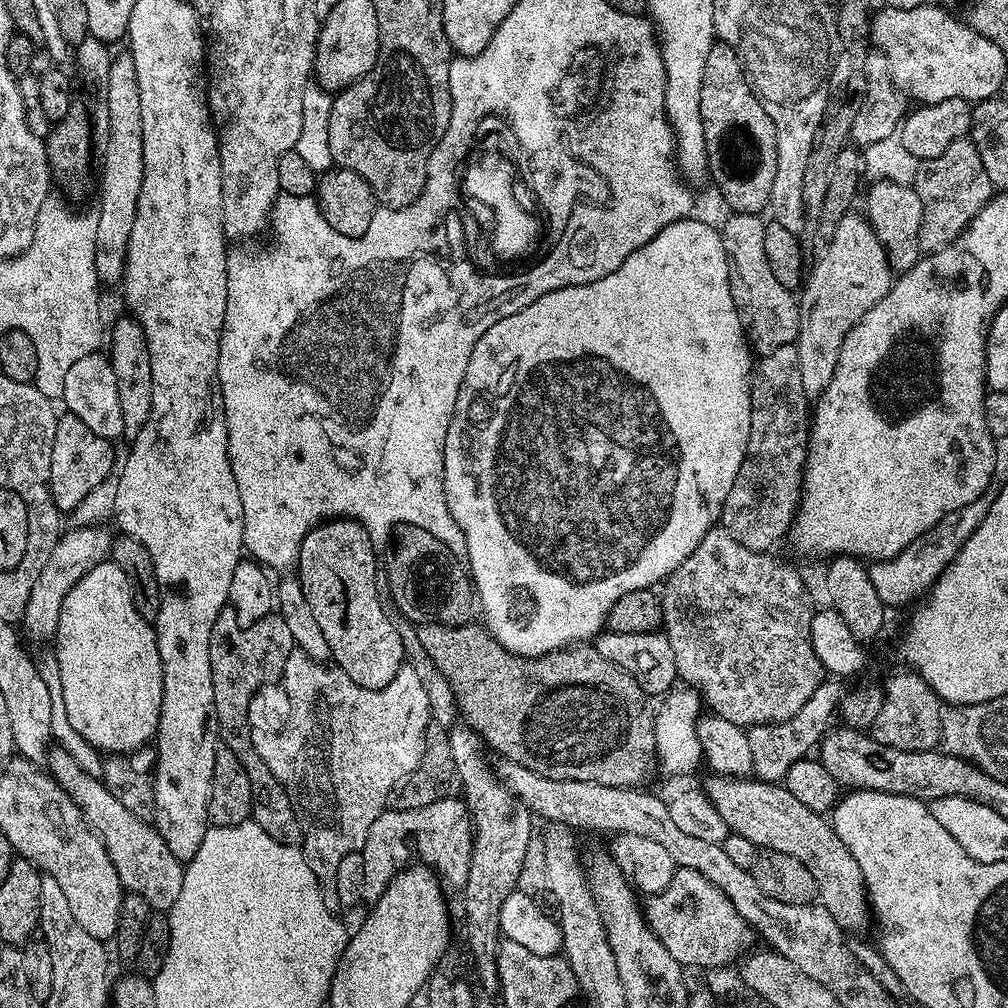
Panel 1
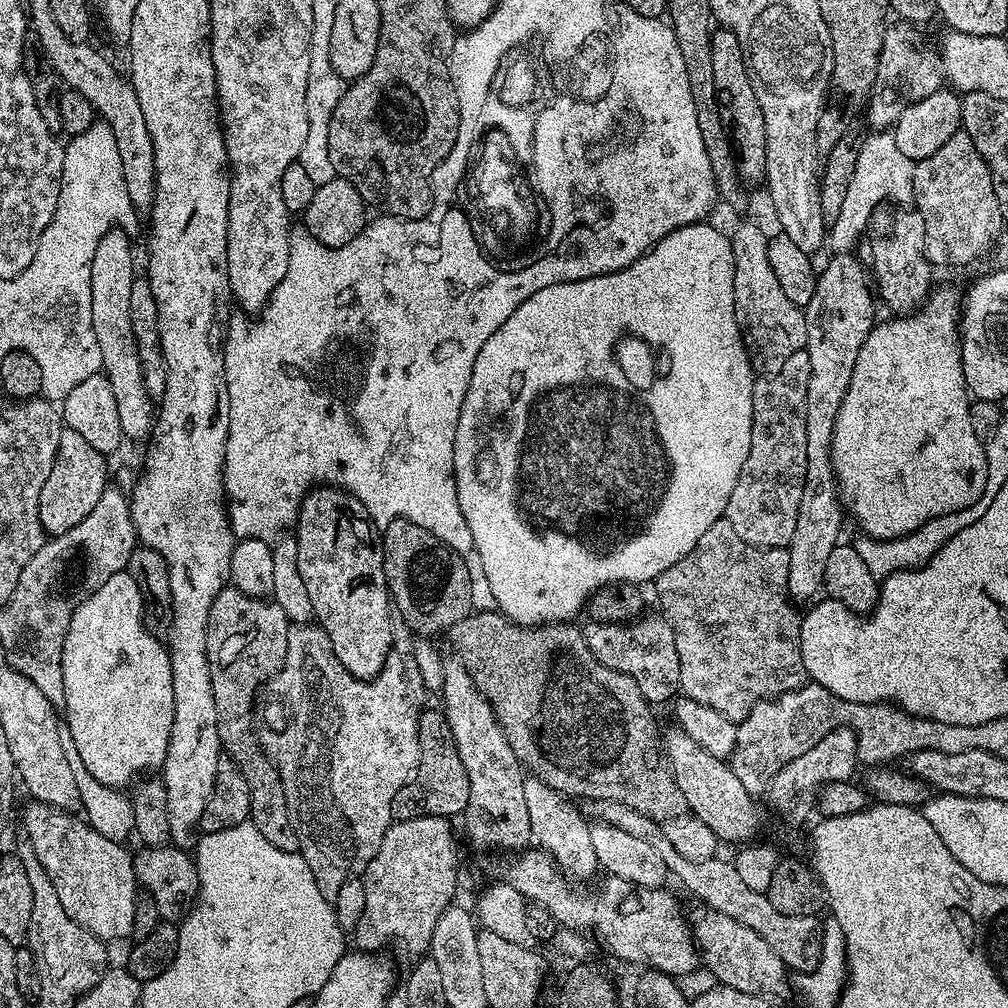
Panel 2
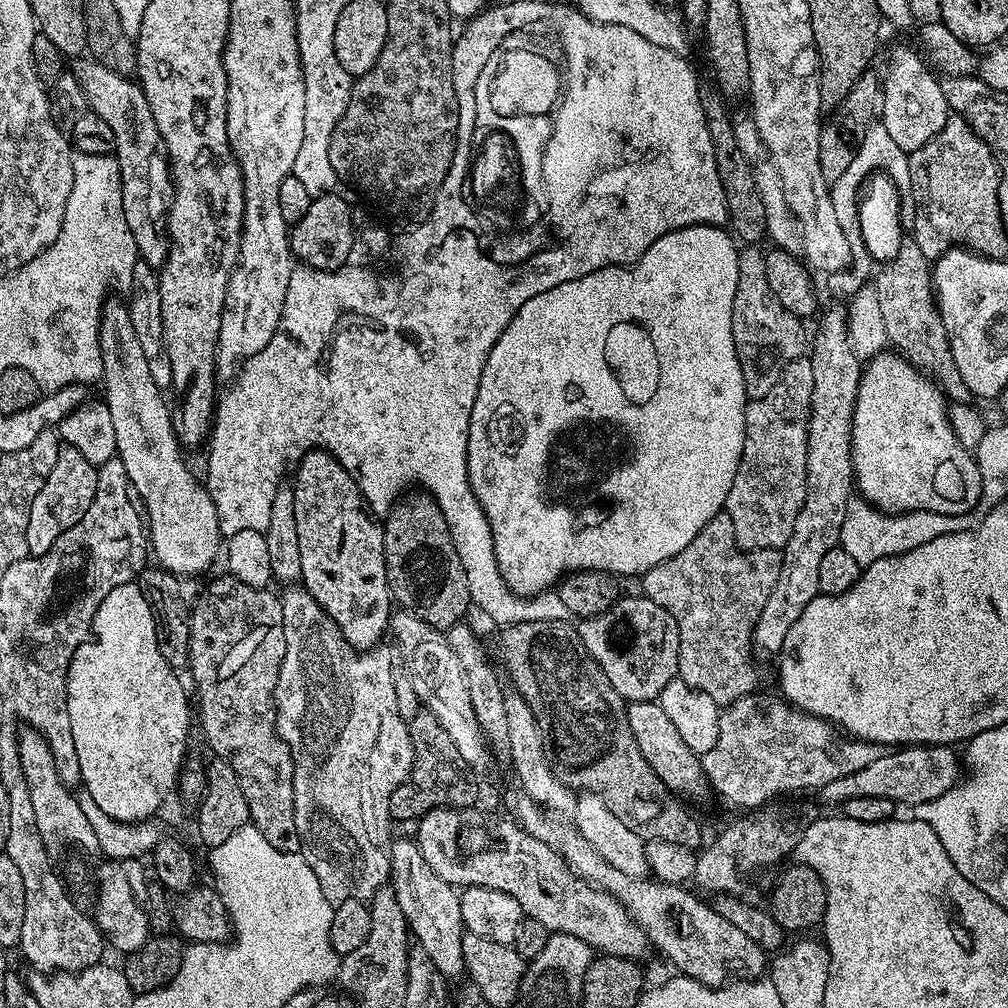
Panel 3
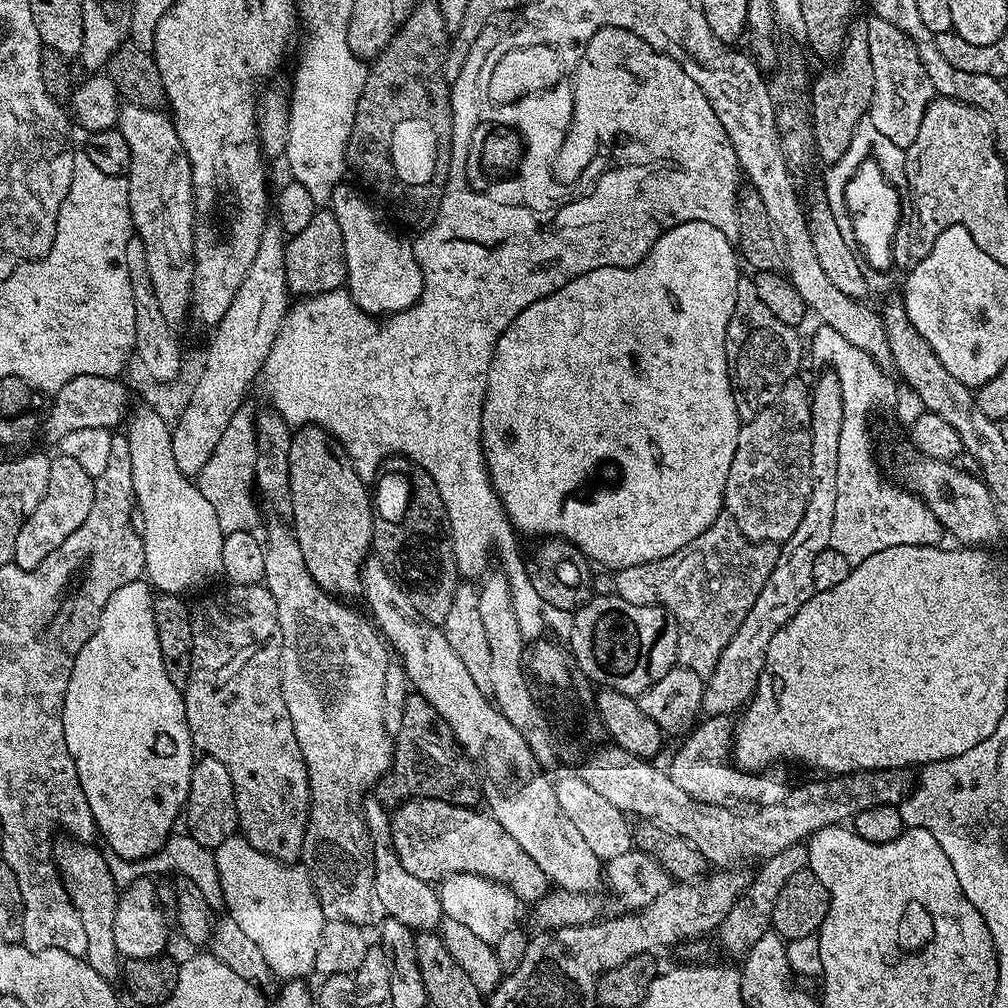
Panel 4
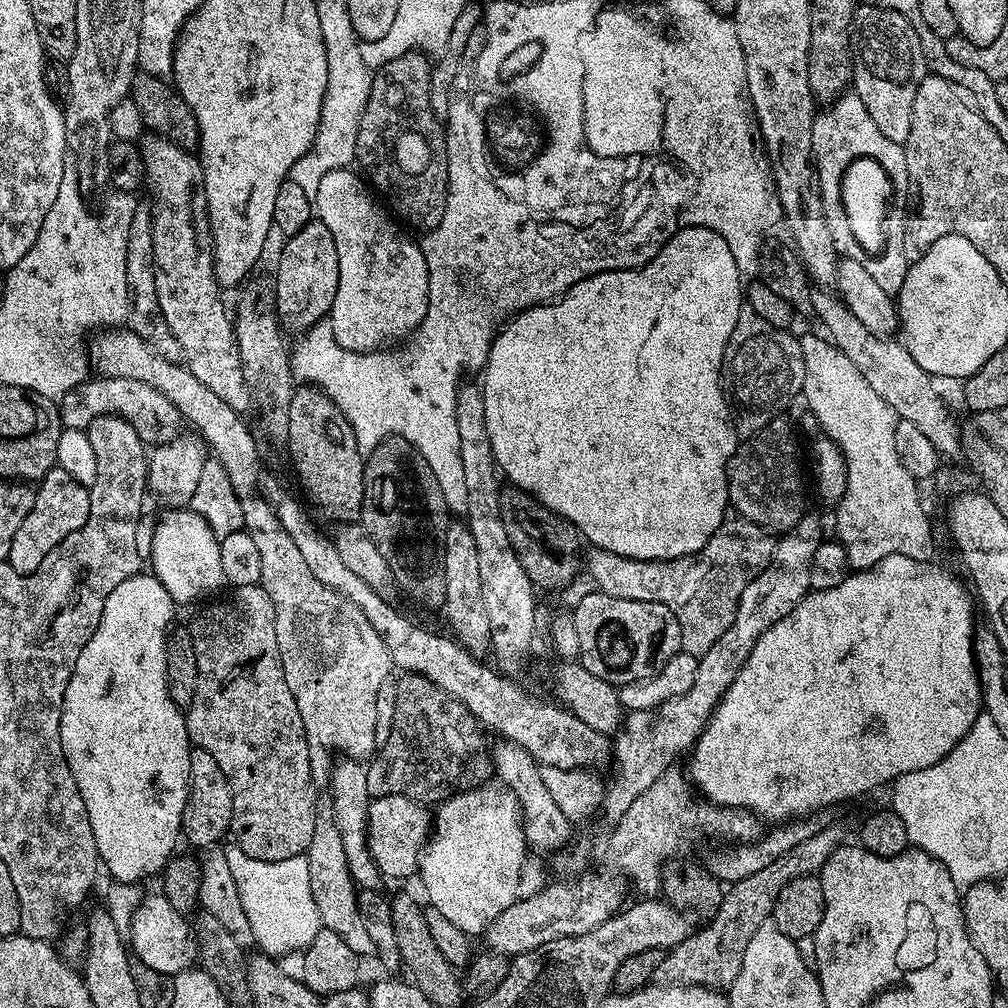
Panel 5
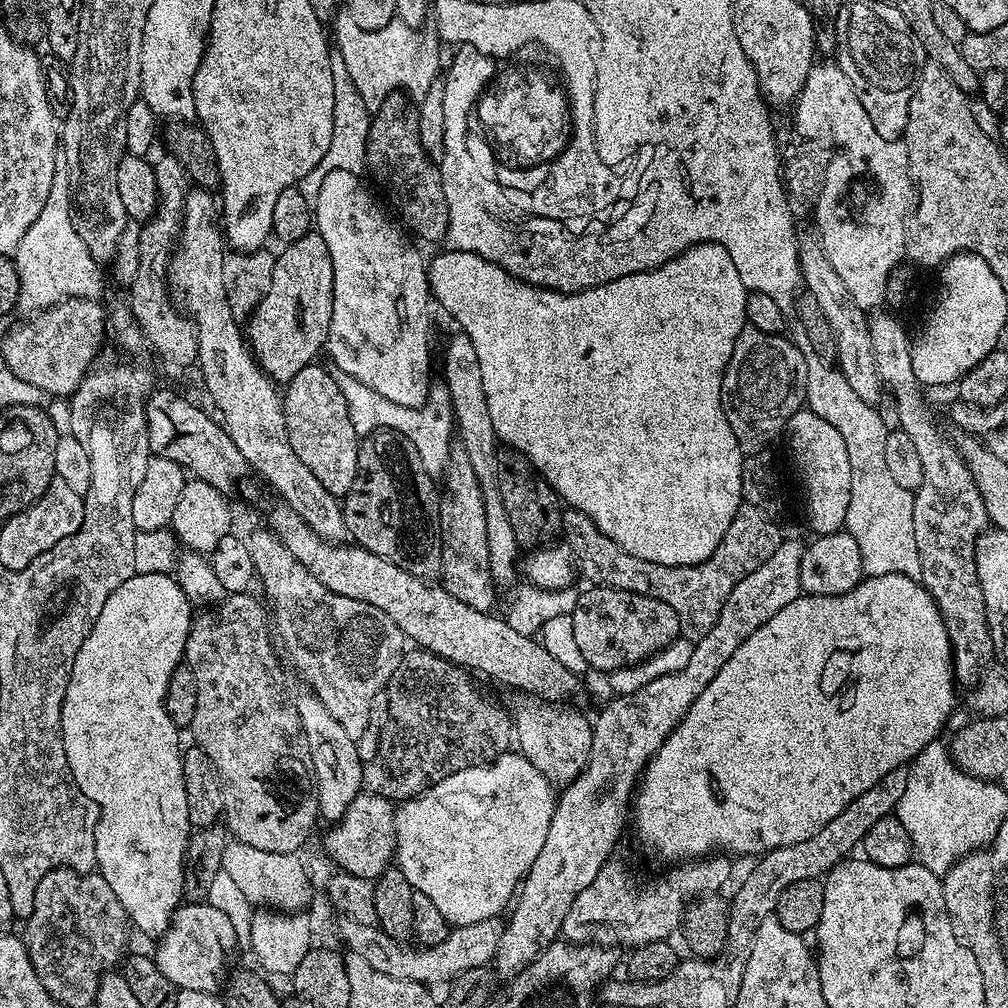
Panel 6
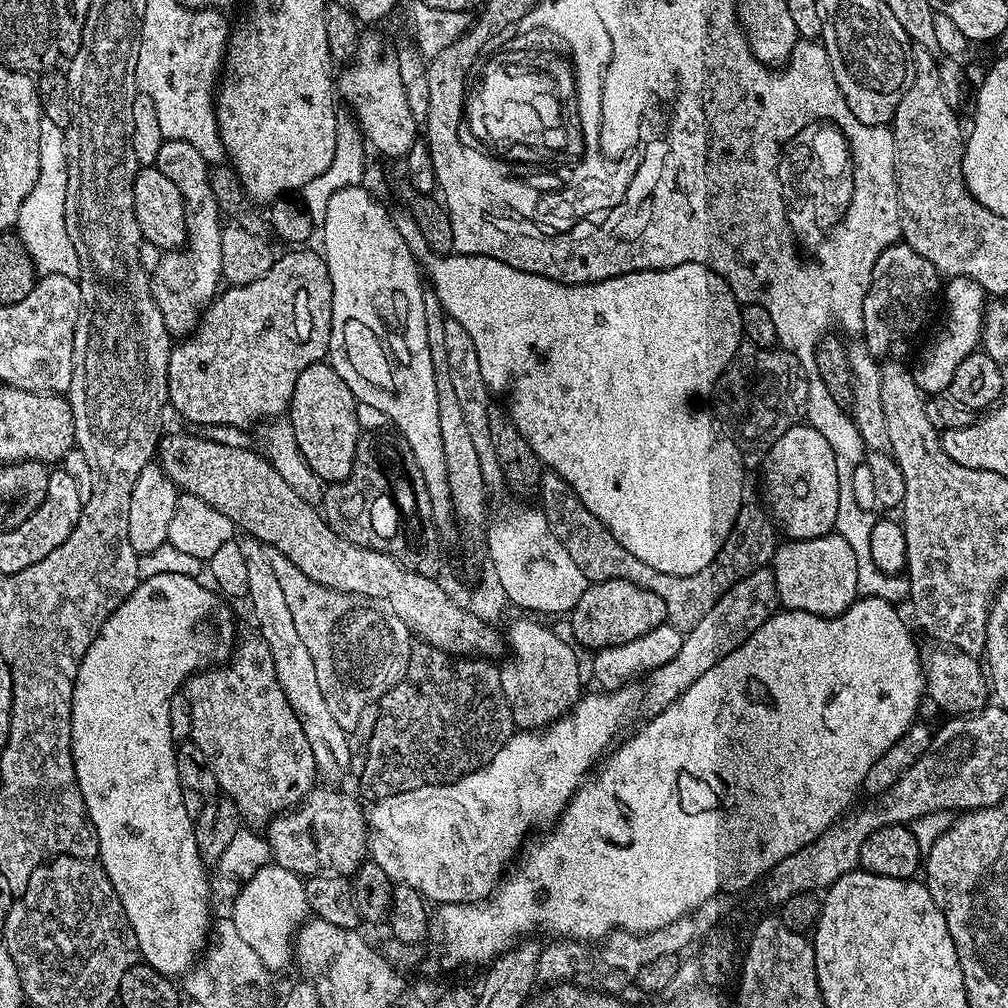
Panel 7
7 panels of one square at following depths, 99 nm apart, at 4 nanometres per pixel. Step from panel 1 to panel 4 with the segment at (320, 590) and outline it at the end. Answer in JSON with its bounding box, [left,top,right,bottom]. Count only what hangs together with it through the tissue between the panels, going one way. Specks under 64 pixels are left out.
[290,424,374,598]

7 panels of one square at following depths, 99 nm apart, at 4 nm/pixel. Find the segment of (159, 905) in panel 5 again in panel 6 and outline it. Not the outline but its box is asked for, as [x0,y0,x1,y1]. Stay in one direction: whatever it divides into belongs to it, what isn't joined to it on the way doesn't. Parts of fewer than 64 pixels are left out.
[154,902,238,994]

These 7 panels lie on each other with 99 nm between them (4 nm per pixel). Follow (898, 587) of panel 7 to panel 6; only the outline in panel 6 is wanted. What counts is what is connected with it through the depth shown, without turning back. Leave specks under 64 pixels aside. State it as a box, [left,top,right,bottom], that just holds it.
[804,354,919,578]

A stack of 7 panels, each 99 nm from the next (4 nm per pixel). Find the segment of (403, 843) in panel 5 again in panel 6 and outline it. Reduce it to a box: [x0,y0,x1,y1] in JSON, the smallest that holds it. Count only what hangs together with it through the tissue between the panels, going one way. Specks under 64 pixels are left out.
[324,790,396,881]

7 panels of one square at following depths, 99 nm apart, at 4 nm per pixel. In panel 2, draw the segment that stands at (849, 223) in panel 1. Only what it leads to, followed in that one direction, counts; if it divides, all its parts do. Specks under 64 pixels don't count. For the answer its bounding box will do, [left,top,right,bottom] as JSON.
[787,254,874,601]

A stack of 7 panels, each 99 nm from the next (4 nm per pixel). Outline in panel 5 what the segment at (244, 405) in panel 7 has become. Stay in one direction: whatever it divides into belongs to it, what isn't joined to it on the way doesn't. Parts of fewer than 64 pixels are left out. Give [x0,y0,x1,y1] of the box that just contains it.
[274,218,338,334]

